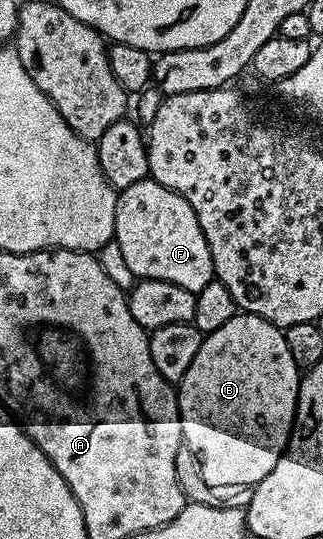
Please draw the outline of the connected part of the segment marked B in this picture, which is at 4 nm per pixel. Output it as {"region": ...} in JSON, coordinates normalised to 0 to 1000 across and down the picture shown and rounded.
{"region":[[[734,581],[706,597],[641,620],[619,640],[619,655],[607,655],[594,677],[582,677],[582,692],[570,692],[563,709],[548,712],[551,764],[563,768],[563,813],[570,829],[604,844],[604,855],[619,866],[619,878],[647,902],[666,907],[721,907],[737,902],[789,905],[842,870],[854,870],[854,855],[885,839],[898,824],[898,800],[910,792],[910,768],[923,757],[923,712],[929,709],[929,683],[904,662],[904,647],[892,647],[892,633],[882,620],[864,609],[845,607],[830,596],[817,596],[789,584]]]}

